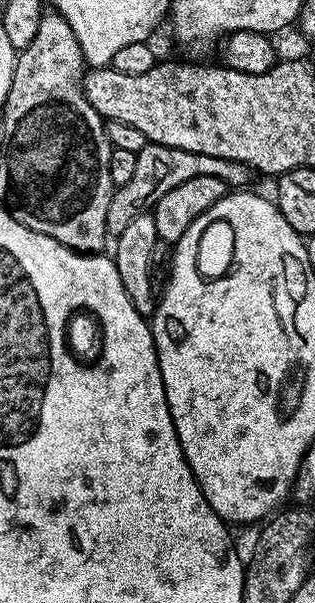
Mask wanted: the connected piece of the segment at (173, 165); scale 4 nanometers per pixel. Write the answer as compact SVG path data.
M146 143L144 150L138 152L136 158L136 170L132 173L129 182L124 186L114 189L114 197L108 204L108 222L106 231L111 237L118 237L120 230L132 222L140 214L150 212L168 190L188 182L188 178L220 178L228 186L246 186L252 177L252 170L247 164L232 162L224 158L212 158L208 154L192 154L188 150L180 150L172 146L160 146L159 144Z

